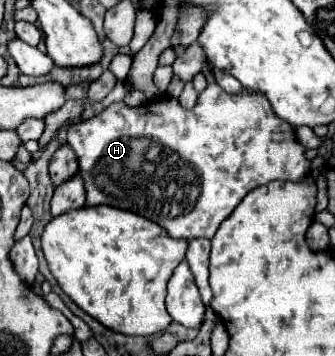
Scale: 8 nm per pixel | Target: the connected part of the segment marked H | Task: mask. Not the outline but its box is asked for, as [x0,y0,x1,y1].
[68,83,310,239]

